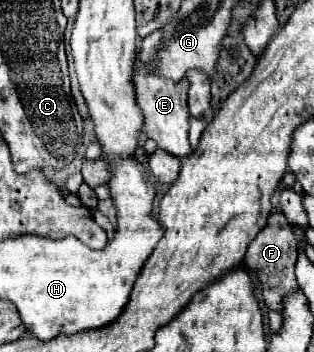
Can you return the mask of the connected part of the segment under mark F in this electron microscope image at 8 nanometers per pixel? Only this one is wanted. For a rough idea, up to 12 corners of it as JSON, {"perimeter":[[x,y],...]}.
{"perimeter":[[282,213],[250,243],[246,265],[264,303],[282,311],[298,289],[298,243]]}

